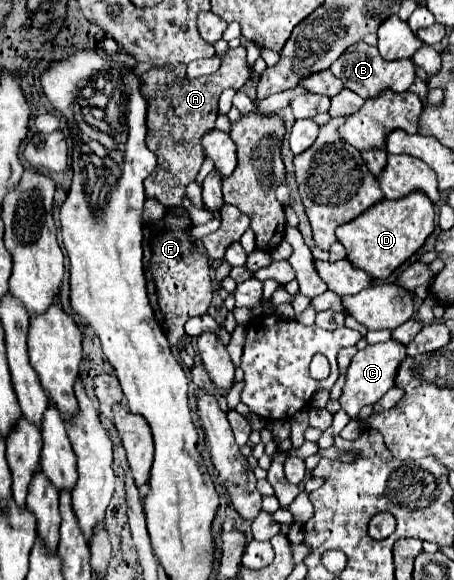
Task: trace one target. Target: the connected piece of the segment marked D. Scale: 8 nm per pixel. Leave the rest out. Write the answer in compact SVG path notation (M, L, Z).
M413 190L413 194L397 200L381 200L377 206L365 210L355 220L337 228L337 240L347 250L347 260L365 270L373 278L389 278L389 274L399 268L407 258L411 258L425 242L425 238L435 228L435 210L427 194Z

